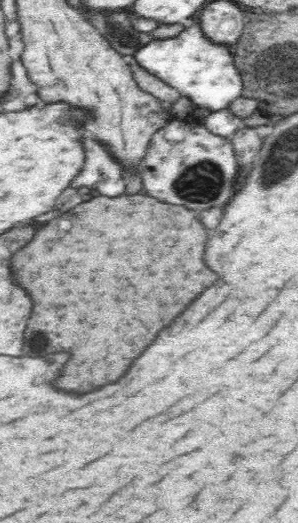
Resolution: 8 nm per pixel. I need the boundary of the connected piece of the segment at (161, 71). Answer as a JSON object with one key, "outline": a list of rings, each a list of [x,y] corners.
{"outline":[[[200,24],[184,28],[170,38],[153,38],[133,53],[129,61],[133,60],[143,71],[170,85],[181,96],[188,97],[194,107],[217,111],[229,108],[230,103],[243,95],[242,77],[237,73],[231,48],[207,38]]]}

